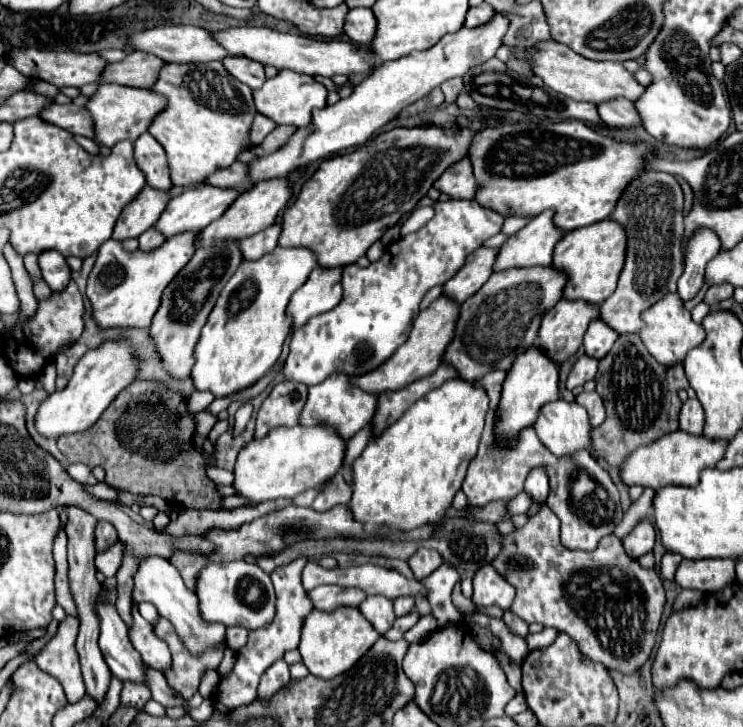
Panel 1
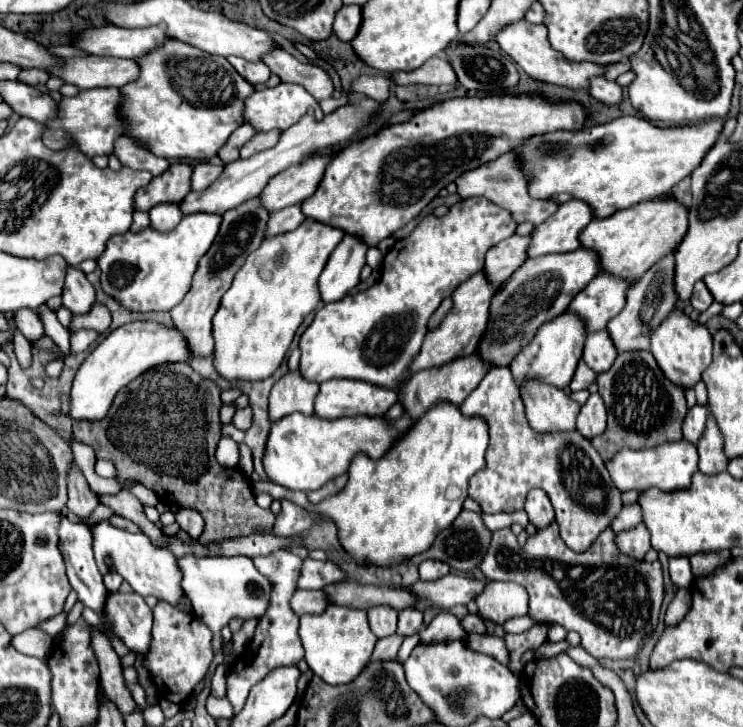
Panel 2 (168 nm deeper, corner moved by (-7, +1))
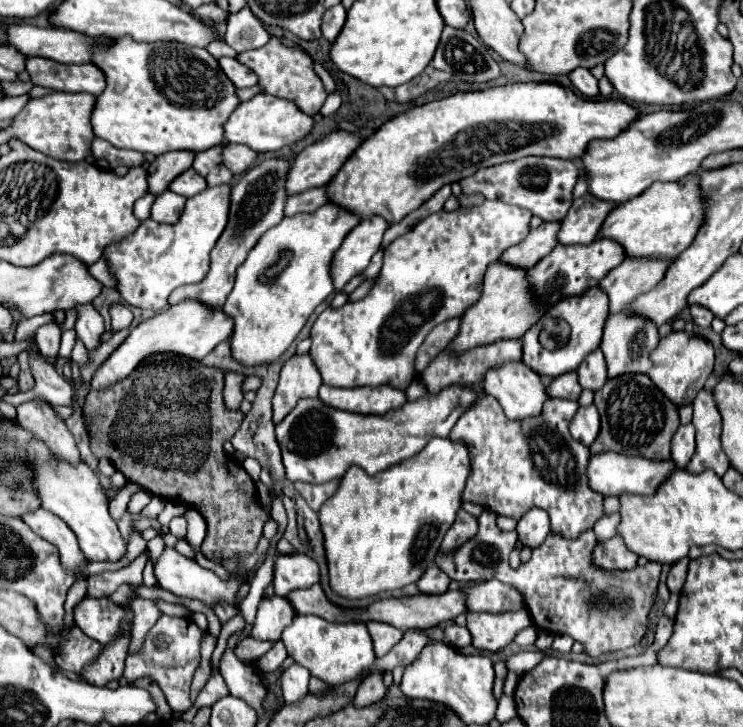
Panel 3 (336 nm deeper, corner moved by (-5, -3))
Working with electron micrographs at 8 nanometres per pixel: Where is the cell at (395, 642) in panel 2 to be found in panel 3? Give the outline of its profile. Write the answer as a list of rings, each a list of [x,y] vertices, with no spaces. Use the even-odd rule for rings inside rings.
[[[374,669],[362,679],[362,683],[356,691],[354,703],[358,703],[358,707],[364,707],[366,703],[374,703],[374,701],[382,699],[384,693],[386,693],[386,685],[382,681],[382,671]]]

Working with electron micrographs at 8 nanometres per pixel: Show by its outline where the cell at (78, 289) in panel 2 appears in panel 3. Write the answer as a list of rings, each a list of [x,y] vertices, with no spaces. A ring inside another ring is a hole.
[[[76,305],[76,333],[78,339],[86,345],[86,349],[94,349],[100,343],[100,335],[104,333],[104,319],[102,315],[90,305]]]

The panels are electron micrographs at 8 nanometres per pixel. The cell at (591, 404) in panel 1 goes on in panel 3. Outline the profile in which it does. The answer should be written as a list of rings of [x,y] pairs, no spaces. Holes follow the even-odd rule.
[[[594,405],[580,407],[576,417],[570,421],[570,433],[576,441],[590,447],[600,431],[600,415]]]

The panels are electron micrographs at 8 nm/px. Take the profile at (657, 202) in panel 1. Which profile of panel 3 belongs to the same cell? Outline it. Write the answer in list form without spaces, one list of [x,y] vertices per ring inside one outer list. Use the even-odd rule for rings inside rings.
[[[630,311],[610,315],[604,325],[604,335],[600,341],[600,349],[608,363],[608,375],[618,377],[624,373],[646,373],[650,369],[648,355],[658,345],[658,341],[660,341],[658,325],[654,325],[650,319],[636,313],[632,315]]]

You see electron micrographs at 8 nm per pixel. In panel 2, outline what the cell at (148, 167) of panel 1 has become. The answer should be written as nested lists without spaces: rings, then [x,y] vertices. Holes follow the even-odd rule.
[[[126,137],[116,139],[112,155],[116,155],[124,167],[144,169],[144,171],[150,171],[152,175],[162,175],[170,167],[166,159],[152,155],[150,151],[138,147],[136,143],[132,143],[132,139],[126,139]]]

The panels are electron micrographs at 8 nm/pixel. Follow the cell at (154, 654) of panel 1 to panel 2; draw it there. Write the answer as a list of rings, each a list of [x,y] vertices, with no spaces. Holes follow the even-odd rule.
[[[110,593],[104,615],[122,643],[136,653],[148,653],[152,641],[152,609],[136,593]]]

